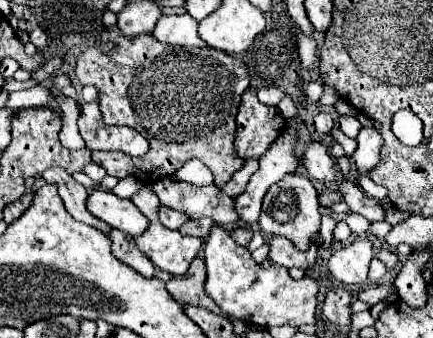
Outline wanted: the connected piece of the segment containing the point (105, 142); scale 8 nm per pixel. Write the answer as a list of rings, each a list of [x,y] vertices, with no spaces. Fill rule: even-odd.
[[[85,103],[79,115],[79,133],[91,151],[123,151],[139,157],[149,151],[149,143],[133,127],[107,125],[101,117],[99,103]]]

